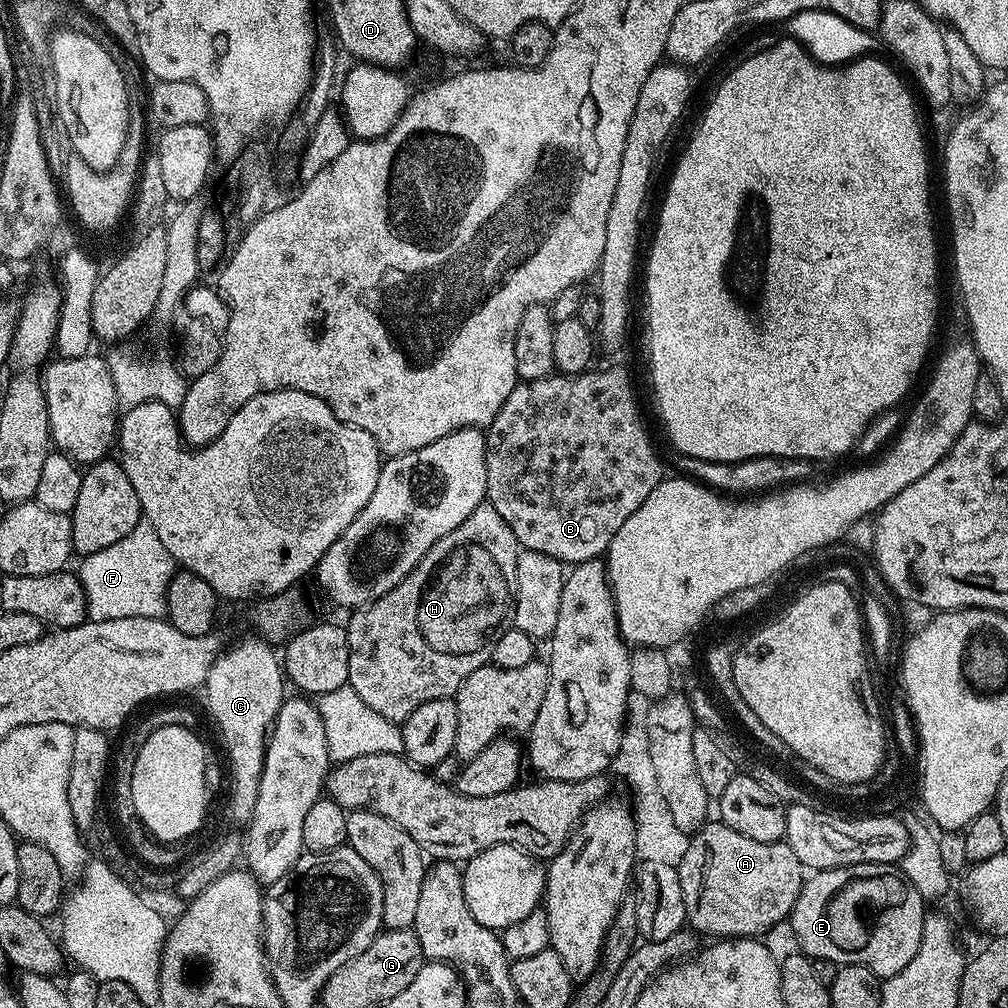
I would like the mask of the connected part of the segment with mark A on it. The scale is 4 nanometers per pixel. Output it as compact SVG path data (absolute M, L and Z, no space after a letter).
M719 822L705 823L704 827L689 839L688 849L686 850L685 857L682 858L678 871L680 874L680 881L682 882L682 902L684 903L684 914L687 923L691 925L697 933L703 934L703 932L705 932L706 935L712 936L708 938L763 937L763 932L770 931L775 924L780 924L783 920L785 923L785 921L791 917L792 907L806 879L806 869L804 865L798 862L794 850L790 850L790 846L784 840L779 840L778 842L754 842L754 838L746 838L746 834L738 834L738 830L730 830L730 826L726 826Z

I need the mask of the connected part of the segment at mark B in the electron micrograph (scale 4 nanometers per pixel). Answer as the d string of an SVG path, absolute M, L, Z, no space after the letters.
M608 368L605 372L589 370L578 376L553 374L543 376L540 380L525 380L517 383L514 390L510 390L510 398L502 402L502 410L488 425L484 438L484 453L486 454L486 500L502 514L502 522L514 530L514 538L519 542L521 549L538 554L546 554L550 558L560 561L565 566L575 566L603 557L608 550L608 543L612 535L622 527L622 522L650 498L650 490L658 486L665 479L666 472L660 465L660 456L652 445L652 436L640 417L640 408L636 405L636 392L632 389L632 380L624 368Z

